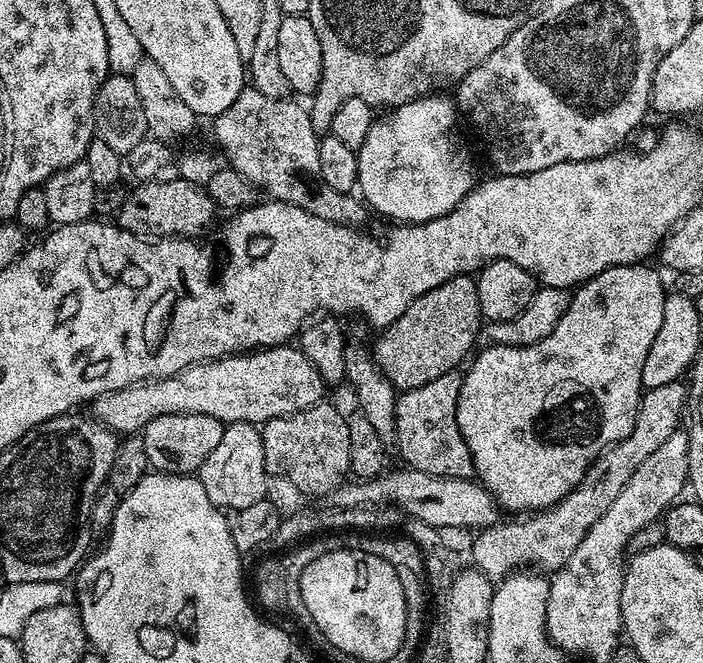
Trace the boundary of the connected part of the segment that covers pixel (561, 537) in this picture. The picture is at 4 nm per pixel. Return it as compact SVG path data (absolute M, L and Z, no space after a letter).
M683 383L647 389L640 398L634 430L630 430L630 434L616 444L608 445L592 461L588 473L573 492L563 496L552 507L537 511L527 518L512 518L509 524L497 522L491 528L479 529L472 537L471 563L489 578L511 576L529 566L548 574L563 568L570 554L578 550L578 542L586 538L590 526L594 526L594 522L598 522L598 518L610 510L614 498L622 494L622 486L630 482L634 470L638 470L638 466L642 466L642 462L646 462L646 458L650 458L650 454L654 454L654 450L658 450L658 446L662 446L662 442L666 442L666 438L670 438L670 434L681 427L685 408L686 388Z

